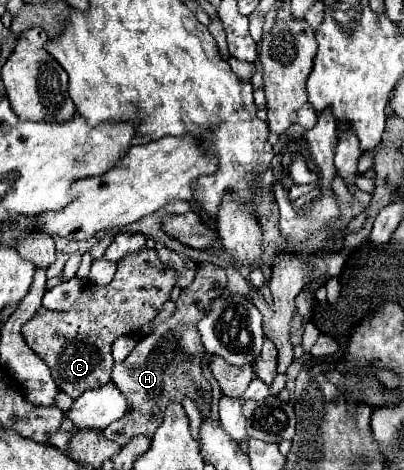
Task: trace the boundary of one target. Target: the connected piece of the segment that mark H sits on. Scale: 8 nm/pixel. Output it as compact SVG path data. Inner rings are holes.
M200 264L194 282L186 290L180 290L174 314L168 320L156 324L154 330L136 344L136 348L130 352L130 356L126 356L124 362L114 364L112 382L126 396L130 410L118 422L110 424L104 430L106 438L112 438L122 446L130 442L130 438L140 434L152 438L170 402L180 402L184 396L198 400L200 394L210 398L210 384L200 370L204 346L200 342L200 334L196 332L196 322L204 316L210 300L220 296L224 288L226 270L214 264Z

